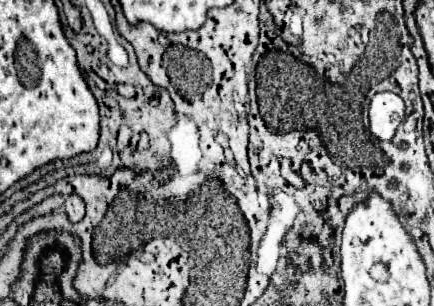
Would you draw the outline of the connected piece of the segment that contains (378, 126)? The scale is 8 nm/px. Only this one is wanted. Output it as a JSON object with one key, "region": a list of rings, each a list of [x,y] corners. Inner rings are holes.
{"region":[[[379,92],[369,104],[369,132],[375,140],[391,140],[405,118],[405,102],[395,92]]]}

